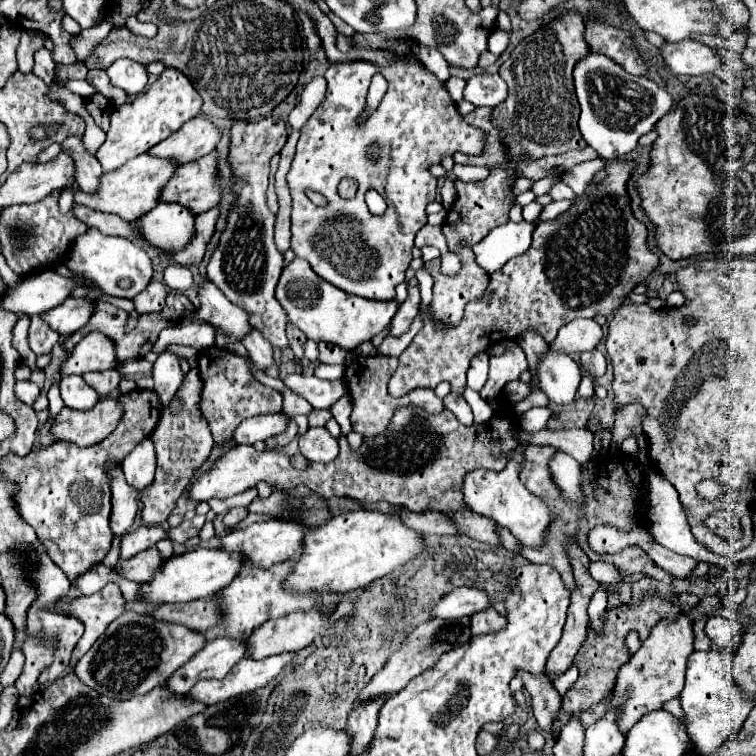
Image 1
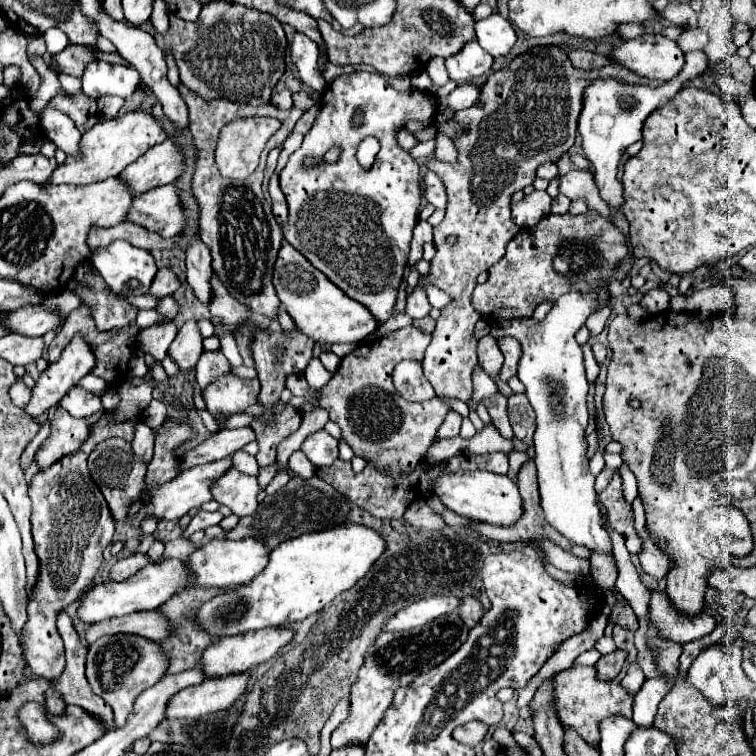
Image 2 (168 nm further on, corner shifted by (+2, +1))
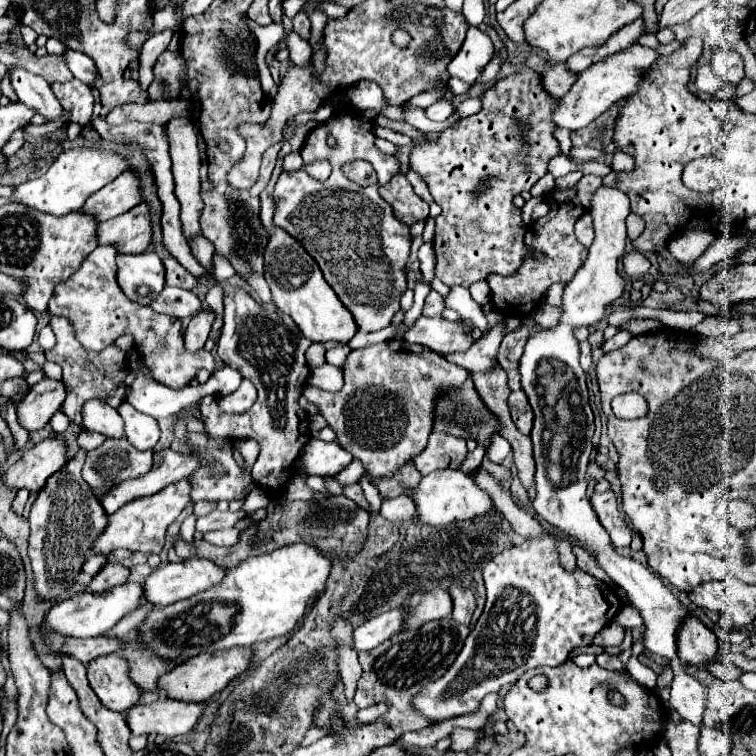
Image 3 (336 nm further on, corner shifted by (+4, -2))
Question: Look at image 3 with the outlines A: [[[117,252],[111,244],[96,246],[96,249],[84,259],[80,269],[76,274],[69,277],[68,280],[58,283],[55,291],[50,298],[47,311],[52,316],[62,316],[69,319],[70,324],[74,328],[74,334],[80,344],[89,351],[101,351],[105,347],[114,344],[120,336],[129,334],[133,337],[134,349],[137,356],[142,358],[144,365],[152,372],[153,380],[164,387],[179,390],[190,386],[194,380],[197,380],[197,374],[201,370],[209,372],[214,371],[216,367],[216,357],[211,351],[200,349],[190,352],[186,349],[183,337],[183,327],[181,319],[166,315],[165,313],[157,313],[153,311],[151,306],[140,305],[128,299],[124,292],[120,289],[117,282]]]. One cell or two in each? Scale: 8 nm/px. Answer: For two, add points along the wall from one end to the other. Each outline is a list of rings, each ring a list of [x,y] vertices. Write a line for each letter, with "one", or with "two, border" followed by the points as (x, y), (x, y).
A: one

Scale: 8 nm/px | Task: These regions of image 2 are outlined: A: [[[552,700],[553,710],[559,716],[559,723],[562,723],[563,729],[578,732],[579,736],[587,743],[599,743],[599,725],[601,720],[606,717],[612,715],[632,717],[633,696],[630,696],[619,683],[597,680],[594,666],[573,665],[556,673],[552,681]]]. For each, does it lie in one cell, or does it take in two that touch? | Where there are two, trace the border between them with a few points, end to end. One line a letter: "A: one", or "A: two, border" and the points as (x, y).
A: one

